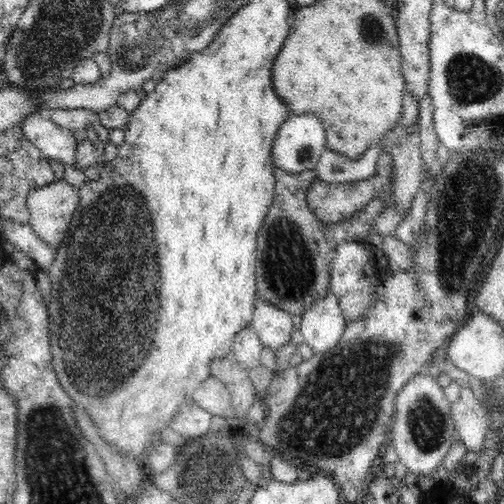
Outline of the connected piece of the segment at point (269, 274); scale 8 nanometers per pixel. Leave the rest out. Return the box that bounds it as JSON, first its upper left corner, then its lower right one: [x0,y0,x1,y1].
[255,168,384,316]

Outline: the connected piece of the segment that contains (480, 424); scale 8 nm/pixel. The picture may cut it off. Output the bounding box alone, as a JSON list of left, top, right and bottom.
[451,388,488,455]

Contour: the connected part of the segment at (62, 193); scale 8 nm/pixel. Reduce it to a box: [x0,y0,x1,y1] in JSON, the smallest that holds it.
[27,179,78,250]

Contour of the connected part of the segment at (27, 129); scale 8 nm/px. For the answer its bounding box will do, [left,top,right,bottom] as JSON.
[21,112,78,166]

